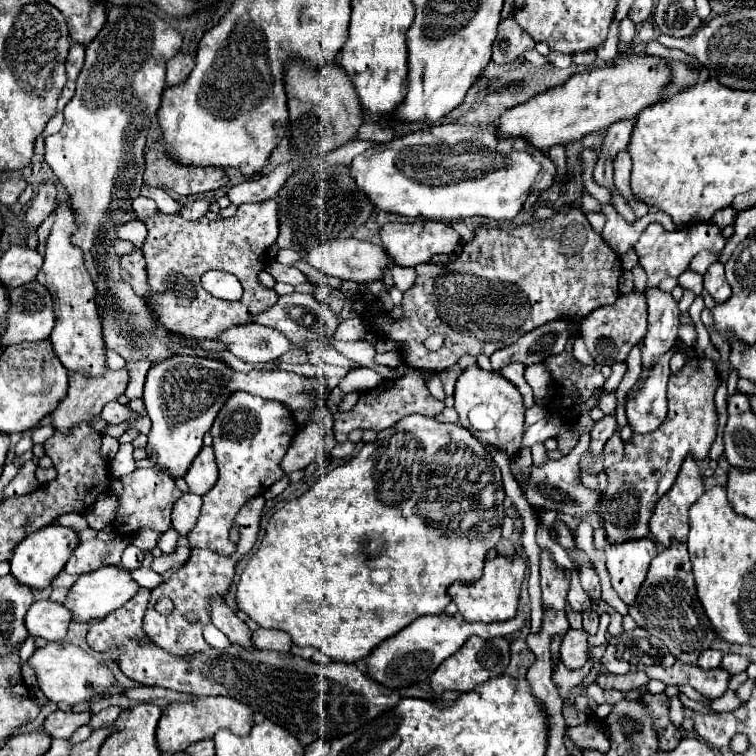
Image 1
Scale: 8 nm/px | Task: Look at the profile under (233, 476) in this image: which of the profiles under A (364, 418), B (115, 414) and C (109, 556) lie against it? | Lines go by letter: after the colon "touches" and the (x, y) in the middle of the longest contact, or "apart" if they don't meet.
A: apart
B: apart
C: apart

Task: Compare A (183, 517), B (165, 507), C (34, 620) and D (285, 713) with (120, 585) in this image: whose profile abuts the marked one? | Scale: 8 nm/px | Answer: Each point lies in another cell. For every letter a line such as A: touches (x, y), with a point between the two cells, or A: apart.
A: apart
B: apart
C: touches (67, 610)
D: touches (122, 605)

